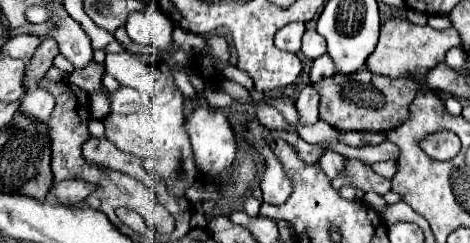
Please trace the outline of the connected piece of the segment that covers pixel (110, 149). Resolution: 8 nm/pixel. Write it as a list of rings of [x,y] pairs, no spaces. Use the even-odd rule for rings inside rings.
[[[89,138],[83,144],[83,158],[87,160],[87,164],[95,164],[99,168],[107,168],[107,170],[117,170],[123,172],[139,182],[143,182],[143,166],[141,160],[119,152],[109,140],[99,140],[99,138]]]

